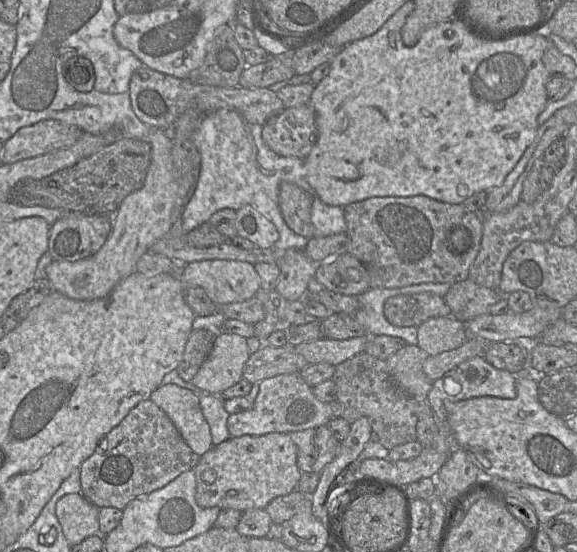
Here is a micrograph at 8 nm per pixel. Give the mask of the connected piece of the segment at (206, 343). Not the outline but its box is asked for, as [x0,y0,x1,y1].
[177,329,216,382]

